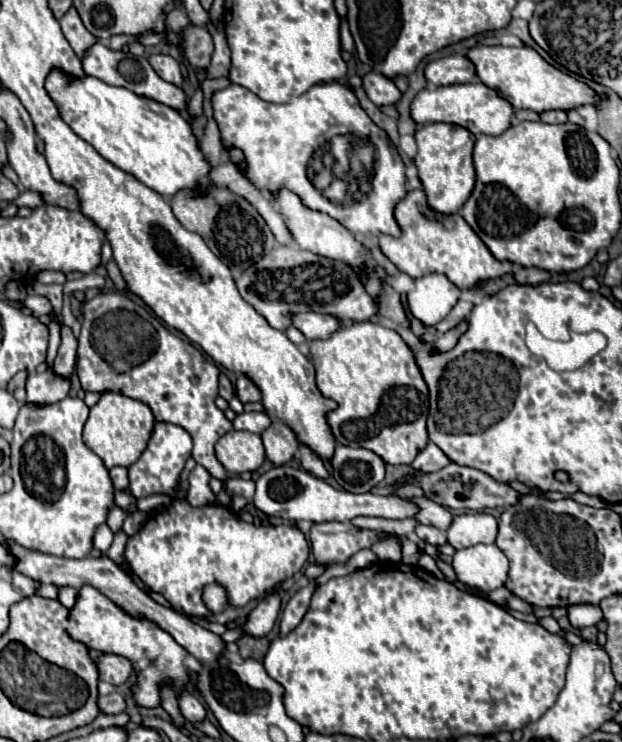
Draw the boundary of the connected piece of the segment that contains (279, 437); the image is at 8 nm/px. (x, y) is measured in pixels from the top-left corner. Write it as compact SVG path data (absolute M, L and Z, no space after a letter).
M273 419L273 423L261 433L265 455L275 465L285 465L293 459L299 449L299 439L293 429L281 419Z

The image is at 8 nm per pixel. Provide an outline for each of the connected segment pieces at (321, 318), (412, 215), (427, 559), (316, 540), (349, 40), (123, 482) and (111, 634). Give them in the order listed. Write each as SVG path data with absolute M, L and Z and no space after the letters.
M295 313L291 315L293 327L297 327L307 339L327 339L339 325L337 319L331 315L321 315L321 313Z
M423 189L407 191L407 195L395 205L395 219L399 223L401 235L379 237L379 247L383 255L397 265L399 271L421 277L427 273L447 275L459 289L473 289L477 281L497 279L511 271L509 261L497 261L477 233L463 221L461 215L441 215L427 207Z
M426 553L420 557L418 564L426 571L435 575L438 579L445 580L445 577L437 567L435 560Z
M317 523L311 527L311 543L315 561L345 563L359 549L371 547L383 533L357 529L353 523Z
M345 17L341 18L340 41L343 50L348 51L350 53L354 51L354 40L351 35L347 19Z
M111 467L111 469L109 469L109 475L111 475L111 481L113 481L115 489L129 491L129 481L127 481L127 467Z
M83 585L81 599L77 599L77 607L71 609L69 619L71 627L67 629L69 635L81 643L85 643L91 649L103 651L103 653L115 653L123 655L133 661L133 667L139 671L139 685L135 687L135 701L143 707L157 707L161 703L159 699L159 681L173 679L175 687L185 685L187 681L187 669L185 669L185 655L187 651L175 643L175 639L161 631L157 625L153 625L147 619L133 619L127 613L123 613L113 601L109 601L105 595L101 595L95 587Z

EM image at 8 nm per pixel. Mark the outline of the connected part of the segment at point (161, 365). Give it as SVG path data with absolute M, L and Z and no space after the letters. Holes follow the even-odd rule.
M101 293L83 305L83 327L81 327L79 349L77 349L77 375L79 375L83 391L93 391L93 393L113 391L113 393L121 393L121 395L147 403L157 421L181 425L193 437L193 459L199 465L203 465L213 477L225 481L227 471L215 457L215 443L221 435L229 433L233 425L223 415L223 411L215 405L219 373L221 373L219 367L209 357L205 357L197 347L193 347L183 337L171 333L155 317L155 313L151 313L147 307L137 305L127 295ZM115 361L127 363L125 371L115 369L113 367Z

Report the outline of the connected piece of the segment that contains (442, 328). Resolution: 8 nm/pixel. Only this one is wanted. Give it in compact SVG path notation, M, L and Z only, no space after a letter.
M459 299L459 301L457 301L457 305L451 309L451 313L449 313L441 323L437 323L437 327L435 327L435 329L437 329L439 333L449 331L449 329L451 329L451 327L455 327L461 319L465 319L465 317L471 313L471 309L473 309L473 303Z

